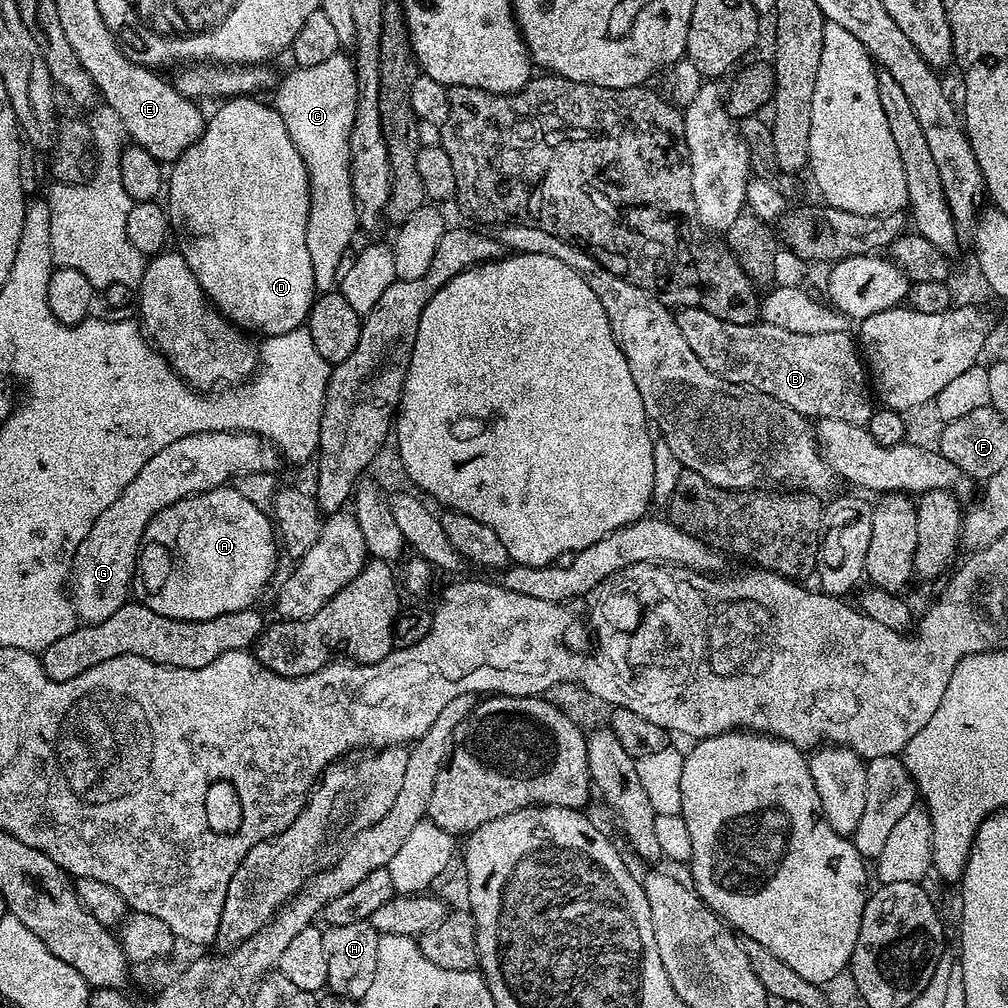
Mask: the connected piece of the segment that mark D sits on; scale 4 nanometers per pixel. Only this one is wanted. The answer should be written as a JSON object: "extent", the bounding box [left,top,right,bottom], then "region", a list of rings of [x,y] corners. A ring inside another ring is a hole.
{"extent":[166,96,318,338],"region":[[[234,96],[225,99],[213,116],[207,117],[204,133],[190,145],[171,165],[172,173],[166,176],[166,211],[171,231],[176,234],[175,247],[180,257],[190,266],[191,276],[198,278],[205,296],[210,303],[220,311],[221,316],[231,320],[237,328],[245,333],[261,332],[264,338],[284,338],[295,328],[305,327],[308,315],[312,309],[312,302],[318,293],[314,282],[314,266],[310,266],[310,250],[306,250],[306,222],[310,214],[310,186],[308,185],[308,171],[306,162],[302,162],[302,154],[294,146],[290,134],[286,130],[286,122],[276,113],[271,103],[263,104],[263,99],[252,96]]]}

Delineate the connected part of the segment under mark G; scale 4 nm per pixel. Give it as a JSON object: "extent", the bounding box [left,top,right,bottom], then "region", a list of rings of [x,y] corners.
{"extent":[70,432,282,624],"region":[[[203,432],[202,434],[190,434],[186,438],[178,438],[170,442],[165,449],[160,450],[134,474],[134,482],[98,514],[94,526],[90,526],[90,534],[78,546],[76,557],[72,560],[70,573],[70,599],[72,608],[77,617],[85,624],[97,624],[106,622],[110,614],[115,614],[122,605],[129,603],[128,587],[133,587],[136,571],[136,557],[140,554],[140,540],[144,536],[146,526],[157,516],[165,506],[174,506],[187,496],[194,496],[198,492],[209,492],[211,488],[223,488],[229,482],[235,481],[242,474],[254,474],[255,472],[275,473],[276,467],[282,464],[282,456],[275,444],[254,432]]]}

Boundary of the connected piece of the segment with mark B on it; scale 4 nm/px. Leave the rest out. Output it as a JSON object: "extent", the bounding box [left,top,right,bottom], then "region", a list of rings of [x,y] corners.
{"extent":[675,308,874,426],"region":[[[697,308],[679,309],[675,317],[678,330],[682,330],[702,366],[723,380],[741,384],[753,392],[770,394],[770,398],[778,398],[778,402],[786,402],[798,414],[817,421],[837,420],[861,426],[870,422],[874,392],[857,341],[853,337],[851,340],[848,332],[794,334],[794,330],[782,330],[782,326],[763,322],[726,322]]]}

